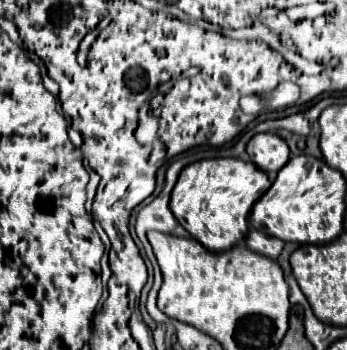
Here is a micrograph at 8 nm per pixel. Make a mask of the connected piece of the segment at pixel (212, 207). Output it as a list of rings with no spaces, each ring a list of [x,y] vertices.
[[[239,158],[199,160],[181,170],[171,194],[171,212],[209,252],[225,252],[245,240],[251,208],[269,186],[269,176],[253,162],[243,162]]]

